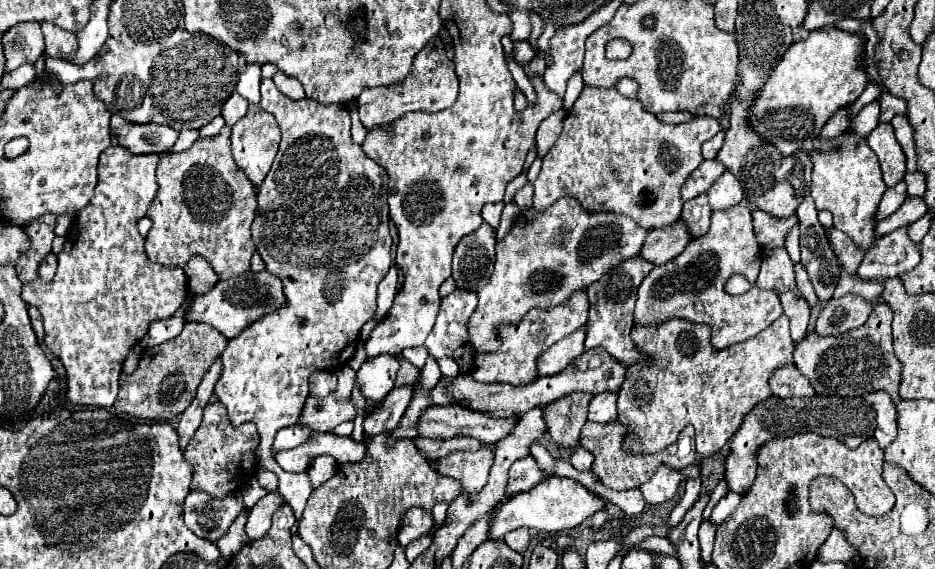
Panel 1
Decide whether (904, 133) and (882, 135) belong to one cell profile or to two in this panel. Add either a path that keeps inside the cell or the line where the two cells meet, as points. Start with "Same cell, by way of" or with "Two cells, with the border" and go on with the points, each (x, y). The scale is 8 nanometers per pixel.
Two cells, with the border (890, 124), (893, 127), (894, 135), (897, 139), (897, 142), (899, 142), (901, 148), (903, 149), (903, 152), (905, 153), (906, 172)

